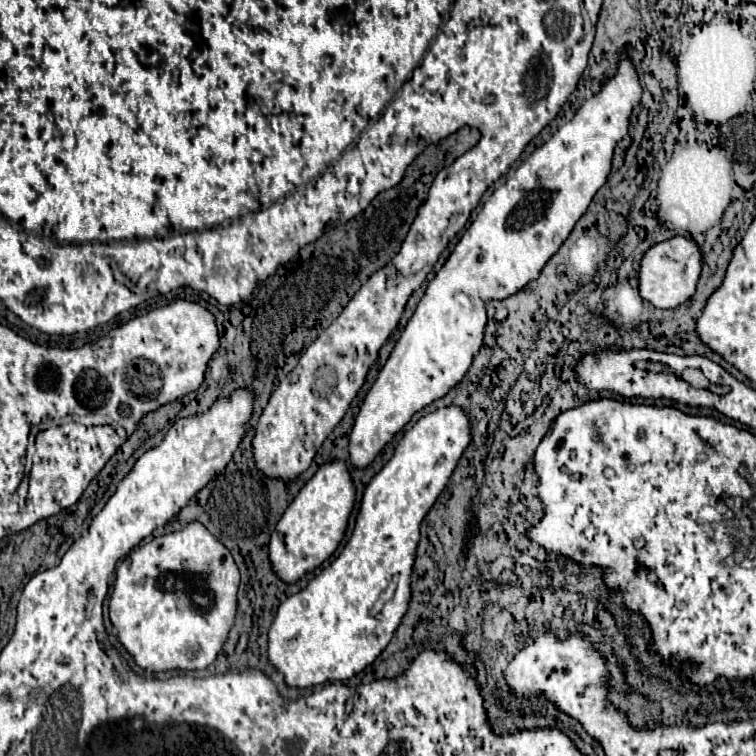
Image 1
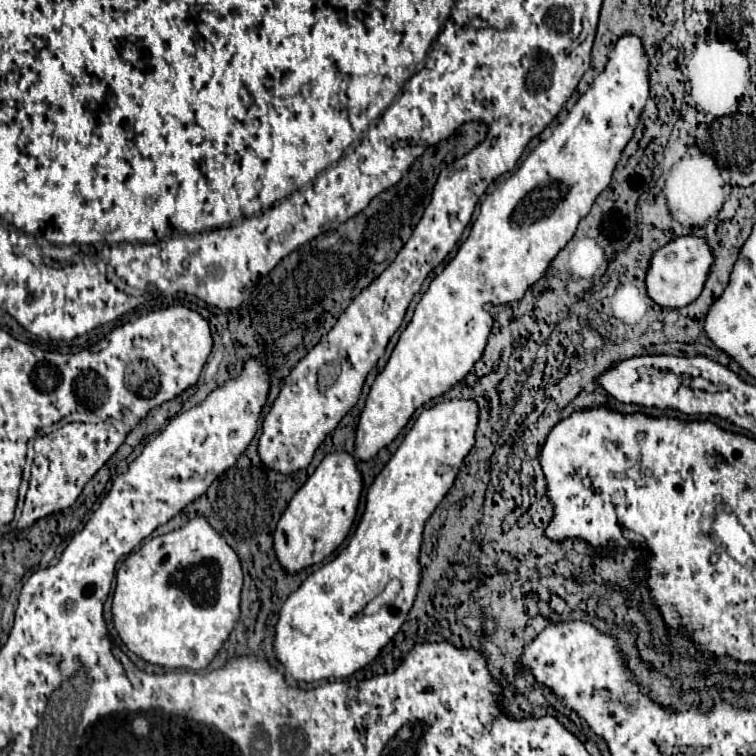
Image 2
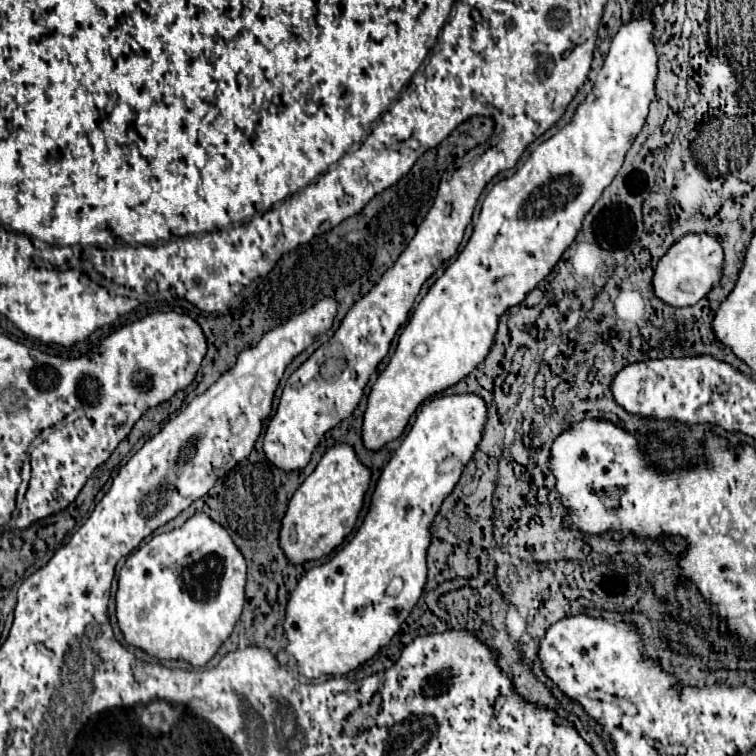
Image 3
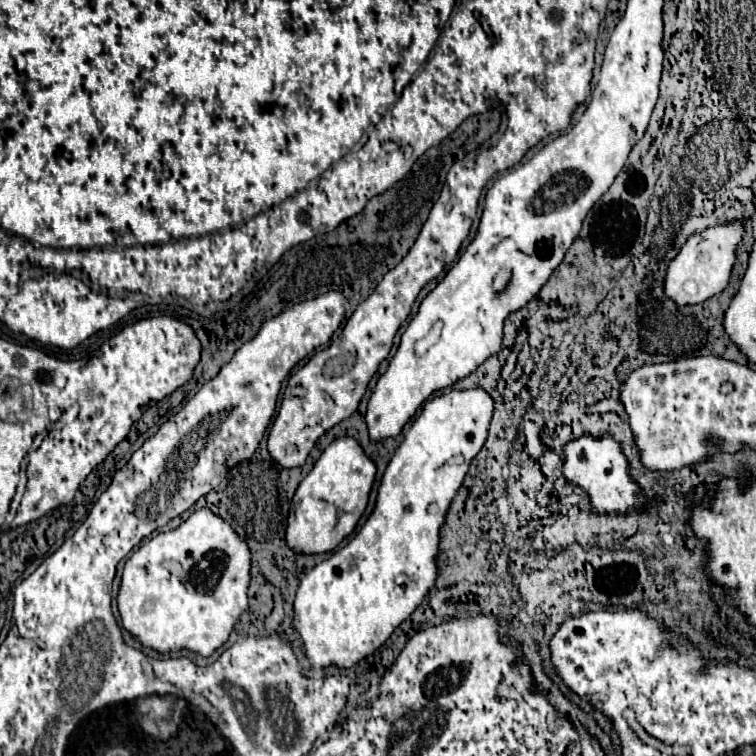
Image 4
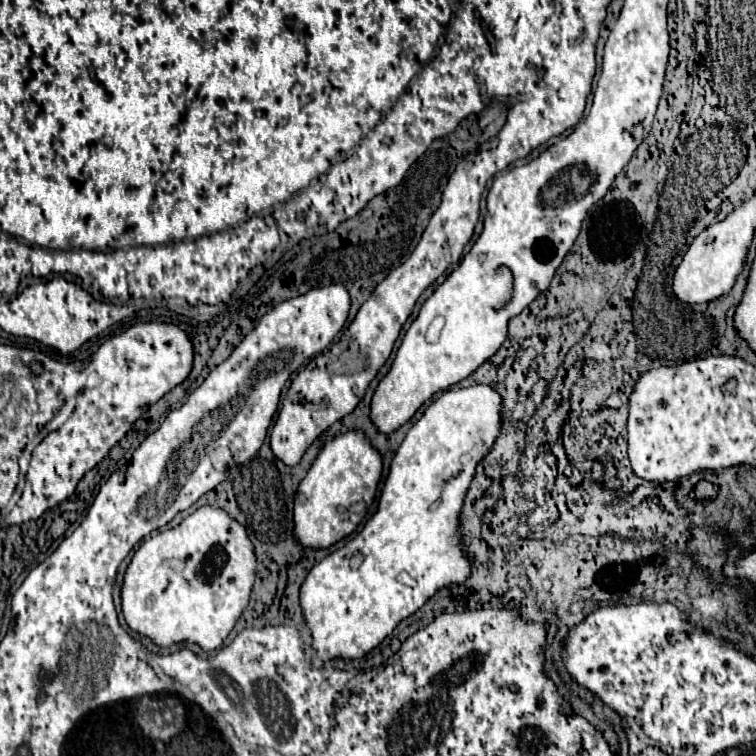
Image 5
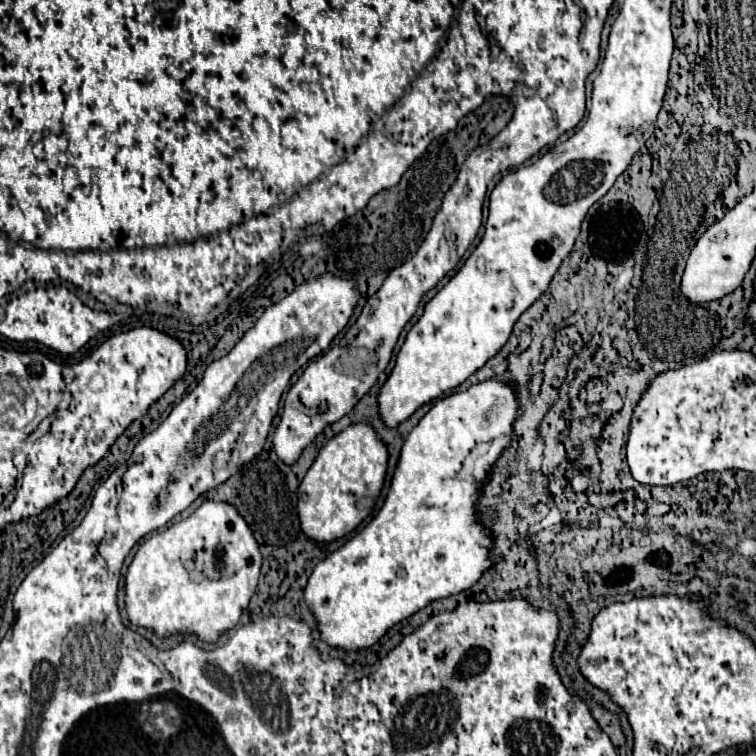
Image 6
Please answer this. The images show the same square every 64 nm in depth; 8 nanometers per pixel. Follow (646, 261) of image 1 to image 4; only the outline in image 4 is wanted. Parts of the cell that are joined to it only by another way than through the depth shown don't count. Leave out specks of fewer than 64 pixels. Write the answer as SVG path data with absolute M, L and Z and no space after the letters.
M730 222L726 226L706 228L704 232L692 234L668 264L664 278L664 294L678 306L686 306L686 304L700 304L710 296L722 292L728 286L730 270L736 262L734 250L740 244L742 234L744 222Z

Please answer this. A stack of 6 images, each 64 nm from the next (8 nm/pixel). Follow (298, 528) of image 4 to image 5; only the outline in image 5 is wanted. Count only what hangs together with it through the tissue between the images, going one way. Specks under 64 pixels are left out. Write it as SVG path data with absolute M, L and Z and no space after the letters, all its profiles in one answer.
M346 432L328 442L296 490L292 530L296 542L304 548L320 550L350 536L374 500L380 472L382 458L362 432Z

